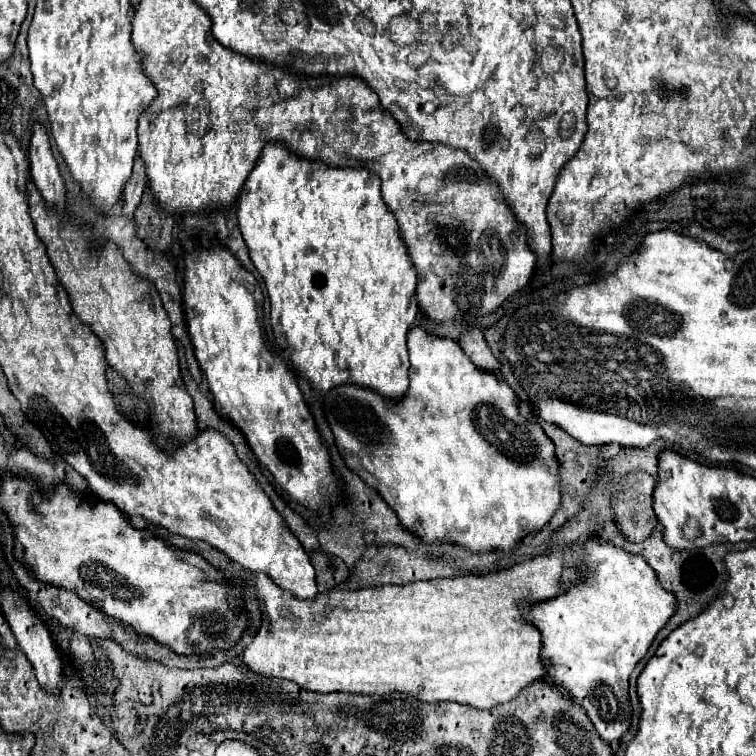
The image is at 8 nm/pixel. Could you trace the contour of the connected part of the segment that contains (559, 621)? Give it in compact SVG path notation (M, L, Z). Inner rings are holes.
M592 538L586 544L582 580L568 588L564 594L554 600L546 600L542 604L534 604L526 610L528 624L534 624L542 634L542 660L548 666L548 676L554 684L564 686L572 698L584 706L588 712L596 732L608 744L620 742L620 738L628 732L632 722L632 706L628 700L628 678L634 666L646 656L654 636L664 628L664 624L676 614L678 600L672 592L664 590L658 582L656 572L646 564L642 556L634 556L624 552L622 548L610 546ZM612 694L618 704L612 704Z

